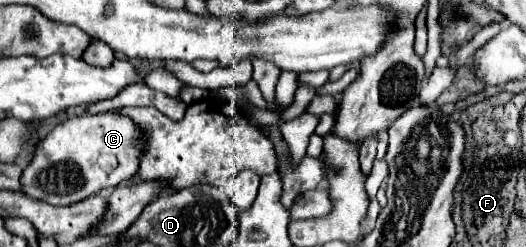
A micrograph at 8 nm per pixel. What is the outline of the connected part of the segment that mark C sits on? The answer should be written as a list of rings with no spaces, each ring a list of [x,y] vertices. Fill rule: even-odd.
[[[114,112],[108,114],[84,114],[70,118],[50,130],[36,146],[32,160],[22,170],[22,192],[36,200],[46,200],[54,206],[68,206],[80,202],[100,190],[114,188],[124,180],[130,180],[138,170],[138,156],[142,142],[134,122],[128,116]]]

